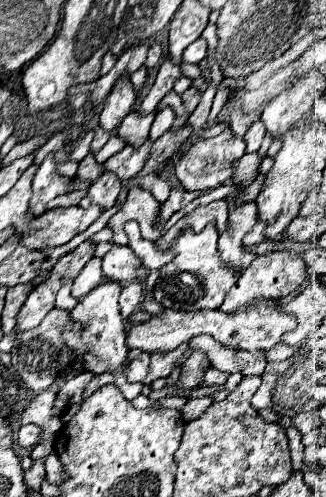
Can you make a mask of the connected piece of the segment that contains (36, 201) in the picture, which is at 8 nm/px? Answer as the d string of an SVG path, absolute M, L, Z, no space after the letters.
M48 156L42 166L38 168L34 182L32 182L32 200L30 200L30 212L34 216L40 216L46 212L46 204L54 200L60 194L72 192L72 190L82 190L88 188L90 182L84 182L80 178L64 178L56 172L56 162L54 156Z

